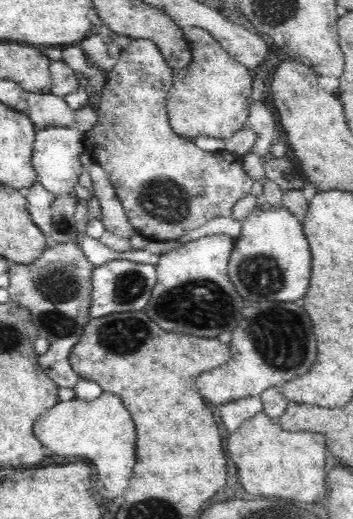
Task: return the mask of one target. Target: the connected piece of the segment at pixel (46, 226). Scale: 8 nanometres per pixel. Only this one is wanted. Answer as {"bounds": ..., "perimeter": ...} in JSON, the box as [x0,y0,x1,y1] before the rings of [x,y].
{"bounds":[26,180,56,235],"perimeter":[[[39,180],[28,188],[28,196],[26,196],[26,209],[30,213],[30,217],[38,226],[38,229],[45,235],[51,233],[52,228],[52,202],[54,202],[56,194],[48,192],[42,187]]]}

